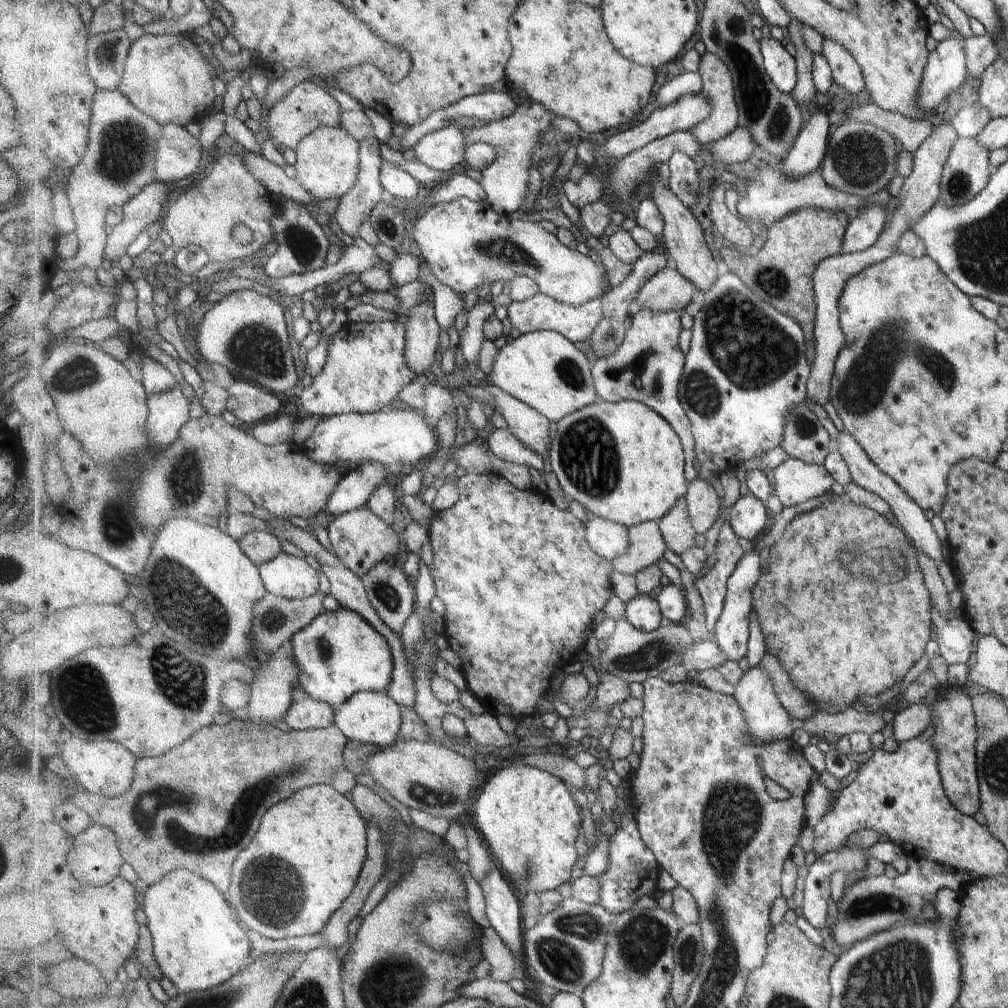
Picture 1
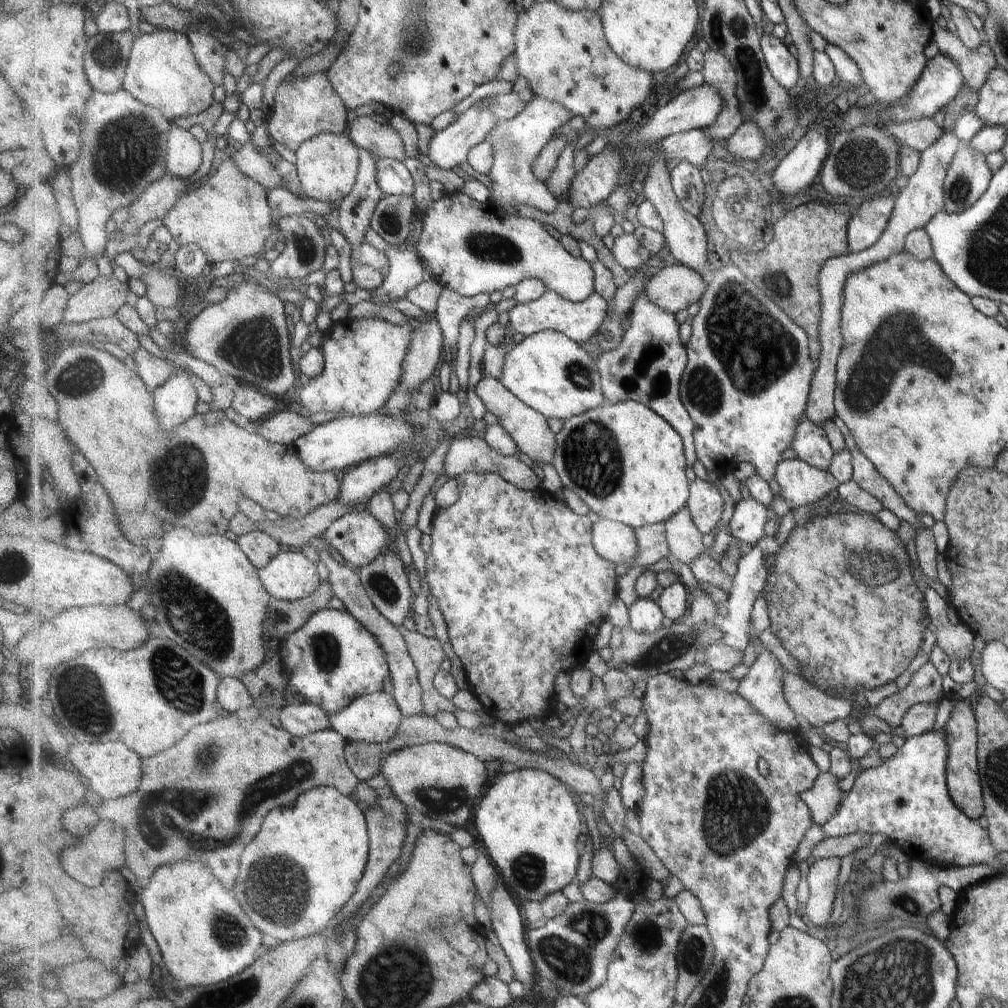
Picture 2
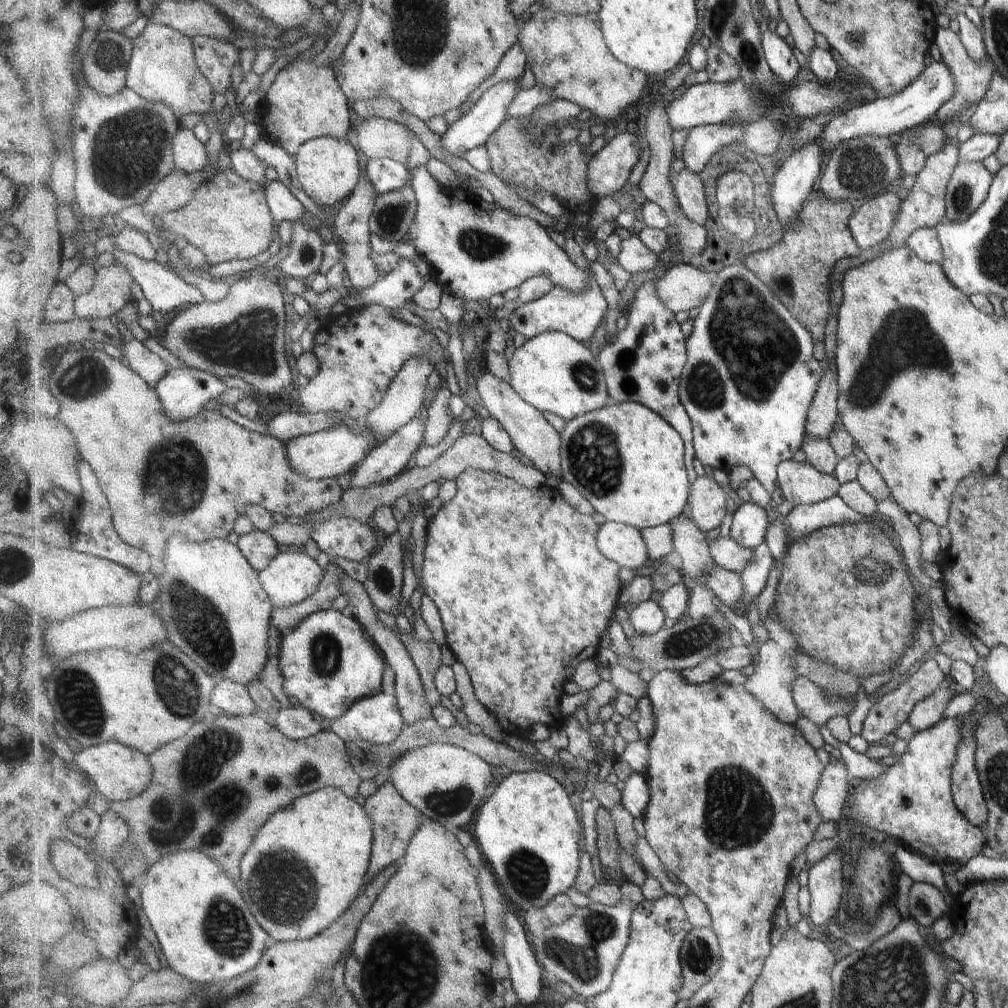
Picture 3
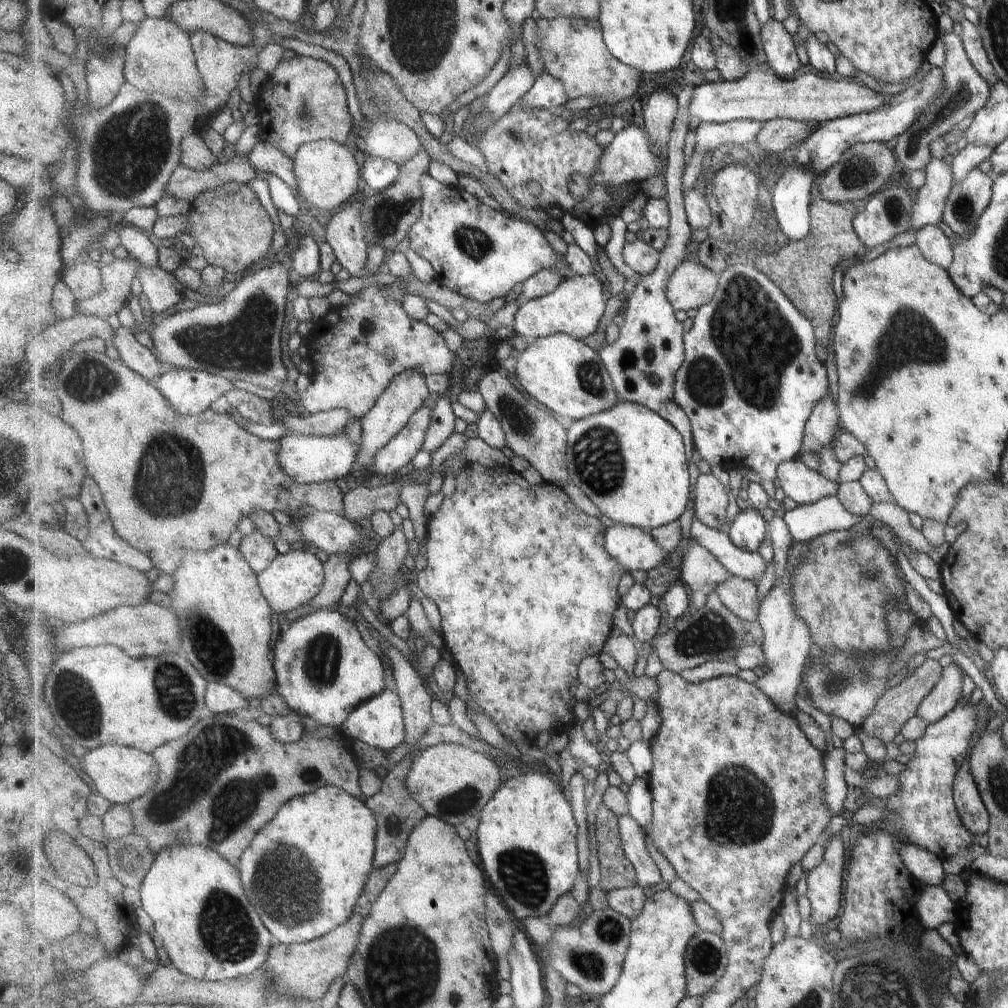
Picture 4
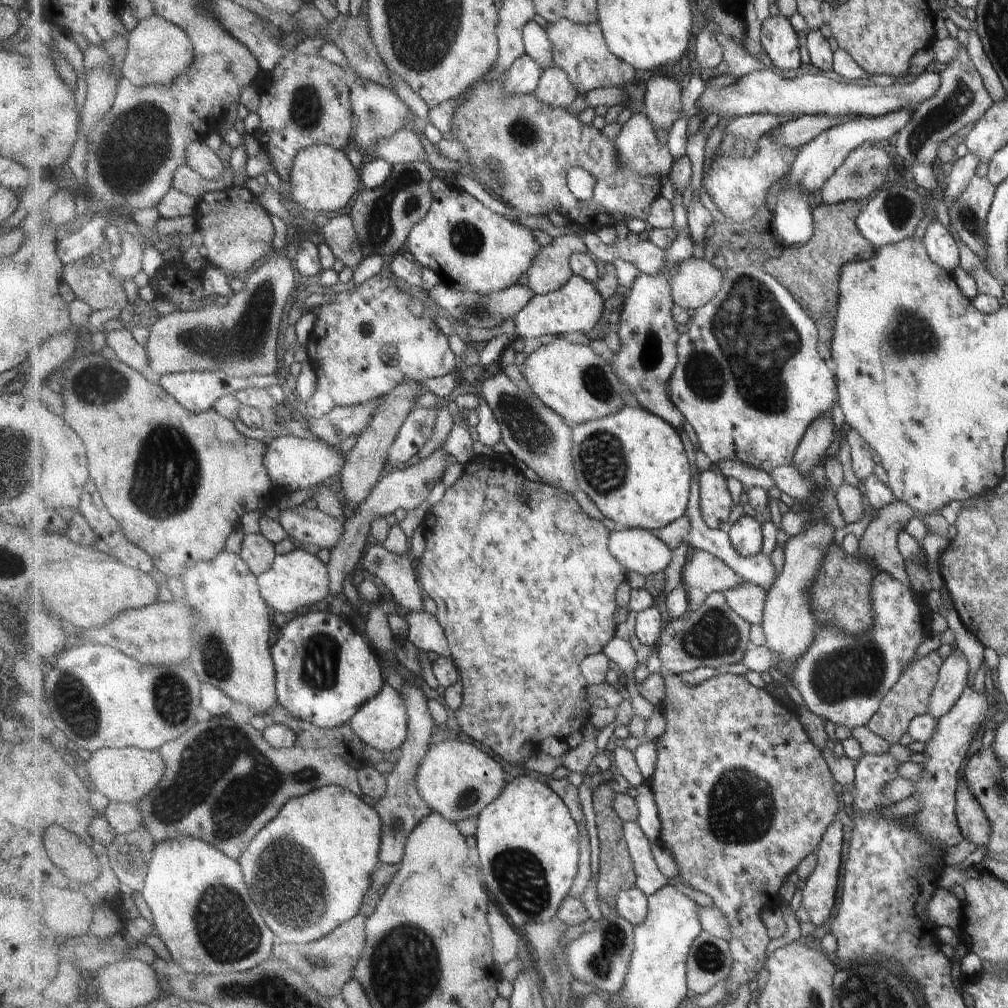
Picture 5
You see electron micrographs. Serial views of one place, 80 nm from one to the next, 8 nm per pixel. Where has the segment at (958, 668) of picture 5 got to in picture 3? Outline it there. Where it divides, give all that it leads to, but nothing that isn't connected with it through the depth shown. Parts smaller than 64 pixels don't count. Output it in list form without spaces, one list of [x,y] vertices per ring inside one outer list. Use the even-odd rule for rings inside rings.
[[[944,675],[941,679],[941,684],[923,700],[917,701],[908,714],[907,722],[910,727],[913,727],[916,732],[933,726],[939,719],[941,713],[945,710],[947,702],[951,700],[956,692],[954,689],[955,682]]]

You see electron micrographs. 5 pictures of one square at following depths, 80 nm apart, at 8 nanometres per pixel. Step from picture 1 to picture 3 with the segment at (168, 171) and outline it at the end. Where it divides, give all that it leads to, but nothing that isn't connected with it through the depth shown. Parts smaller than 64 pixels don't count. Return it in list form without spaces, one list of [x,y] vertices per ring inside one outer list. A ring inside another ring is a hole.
[[[181,128],[175,135],[173,152],[176,168],[189,174],[203,171],[209,161],[205,144],[199,142],[191,129]]]

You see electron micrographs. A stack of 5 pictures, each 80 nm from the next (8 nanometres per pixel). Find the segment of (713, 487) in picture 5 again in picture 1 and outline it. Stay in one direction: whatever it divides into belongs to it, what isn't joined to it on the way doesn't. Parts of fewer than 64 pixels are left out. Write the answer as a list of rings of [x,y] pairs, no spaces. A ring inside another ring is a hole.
[[[697,478],[689,482],[686,499],[693,526],[698,534],[705,534],[725,512],[722,499],[705,479]]]

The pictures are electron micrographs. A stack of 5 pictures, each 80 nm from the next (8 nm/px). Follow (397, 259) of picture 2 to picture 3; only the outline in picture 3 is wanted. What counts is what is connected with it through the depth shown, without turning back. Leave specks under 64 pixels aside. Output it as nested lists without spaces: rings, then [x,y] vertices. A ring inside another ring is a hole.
[[[402,258],[400,265],[393,272],[379,278],[372,287],[357,290],[354,295],[339,300],[347,309],[361,309],[370,304],[382,304],[390,309],[400,309],[407,302],[414,300],[414,294],[426,285],[417,266]]]

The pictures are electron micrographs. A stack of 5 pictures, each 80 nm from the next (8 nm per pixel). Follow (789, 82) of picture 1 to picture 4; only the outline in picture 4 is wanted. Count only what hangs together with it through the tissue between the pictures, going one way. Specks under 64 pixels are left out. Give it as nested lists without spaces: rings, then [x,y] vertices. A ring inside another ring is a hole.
[[[771,19],[762,26],[762,41],[768,56],[768,65],[773,72],[783,79],[799,72],[801,62],[795,48],[798,40],[787,32],[787,28],[780,21]]]

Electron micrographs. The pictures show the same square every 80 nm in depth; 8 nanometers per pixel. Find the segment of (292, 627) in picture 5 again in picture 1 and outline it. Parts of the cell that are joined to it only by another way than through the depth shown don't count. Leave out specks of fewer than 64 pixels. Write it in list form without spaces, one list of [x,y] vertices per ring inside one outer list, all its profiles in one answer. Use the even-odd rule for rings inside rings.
[[[351,609],[325,611],[291,640],[292,654],[300,668],[300,678],[293,689],[292,706],[284,716],[293,731],[326,729],[334,724],[337,709],[353,695],[363,691],[387,690],[392,683],[394,658],[388,640],[360,614]]]

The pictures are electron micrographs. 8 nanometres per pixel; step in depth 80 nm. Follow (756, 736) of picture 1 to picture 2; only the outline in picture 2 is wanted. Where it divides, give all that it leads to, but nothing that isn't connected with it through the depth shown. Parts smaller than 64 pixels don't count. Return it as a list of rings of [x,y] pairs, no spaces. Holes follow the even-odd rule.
[[[763,646],[757,659],[750,666],[747,678],[739,682],[738,691],[744,696],[776,729],[780,731],[798,732],[799,722],[797,722],[796,712],[788,703],[784,693],[783,664],[777,660],[777,656]]]

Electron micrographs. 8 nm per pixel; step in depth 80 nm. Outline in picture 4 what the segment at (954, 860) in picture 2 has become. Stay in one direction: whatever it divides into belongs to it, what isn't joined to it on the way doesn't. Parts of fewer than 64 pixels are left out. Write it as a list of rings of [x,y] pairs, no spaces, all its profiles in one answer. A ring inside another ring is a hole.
[[[962,671],[960,699],[945,716],[928,724],[921,738],[914,741],[915,756],[897,776],[899,790],[896,795],[888,799],[877,799],[872,791],[869,794],[862,794],[865,798],[864,803],[889,808],[888,816],[881,819],[878,825],[890,822],[892,826],[901,830],[902,836],[907,837],[907,842],[927,851],[936,851],[941,858],[955,854],[966,855],[965,848],[975,842],[973,836],[961,824],[952,801],[954,776],[961,758],[972,744],[971,734],[975,728],[975,719],[978,717],[977,711],[982,705],[982,702],[974,704],[969,699],[973,688],[973,681]]]

